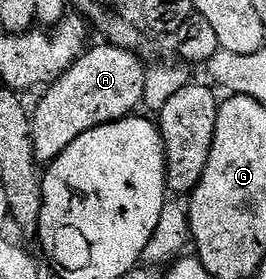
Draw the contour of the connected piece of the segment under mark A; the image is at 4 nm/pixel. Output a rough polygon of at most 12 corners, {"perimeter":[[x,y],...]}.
{"perimeter":[[87,47],[32,108],[49,165],[80,134],[139,111],[147,65]]}

